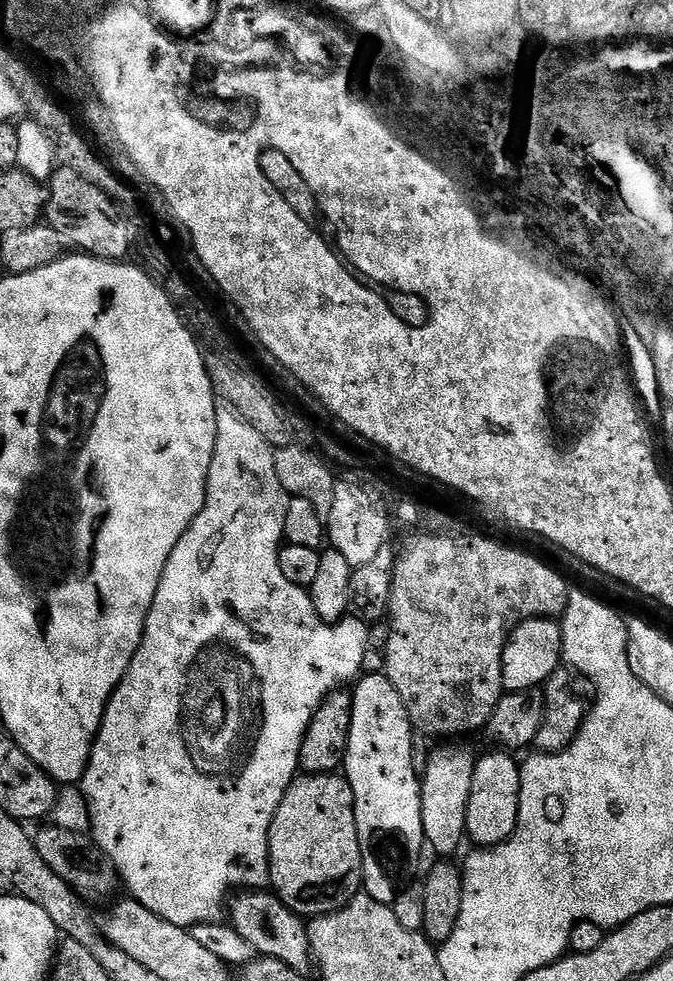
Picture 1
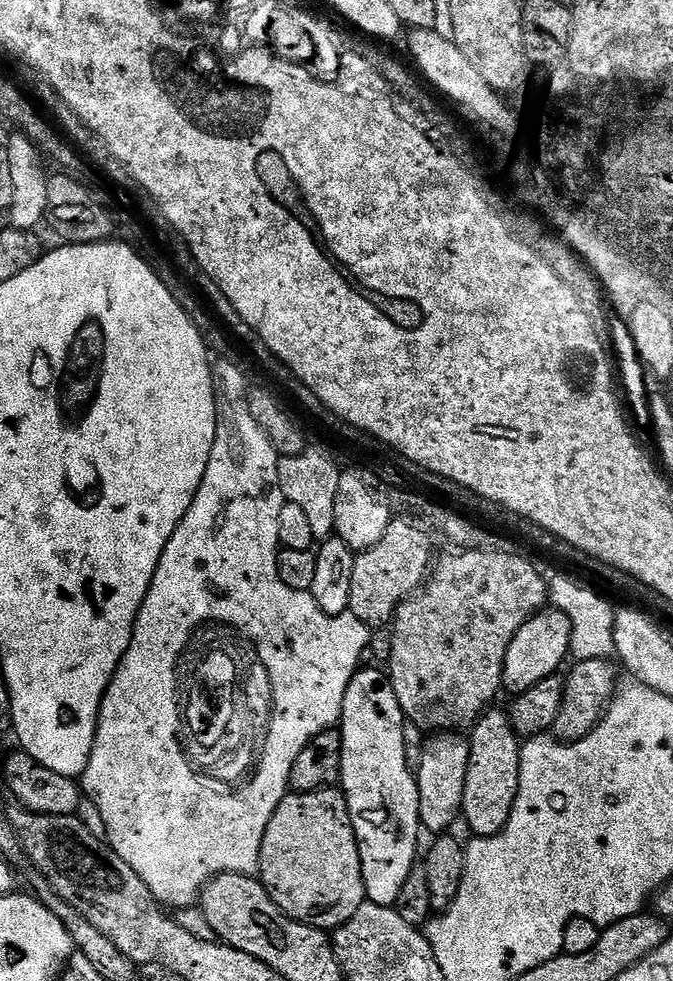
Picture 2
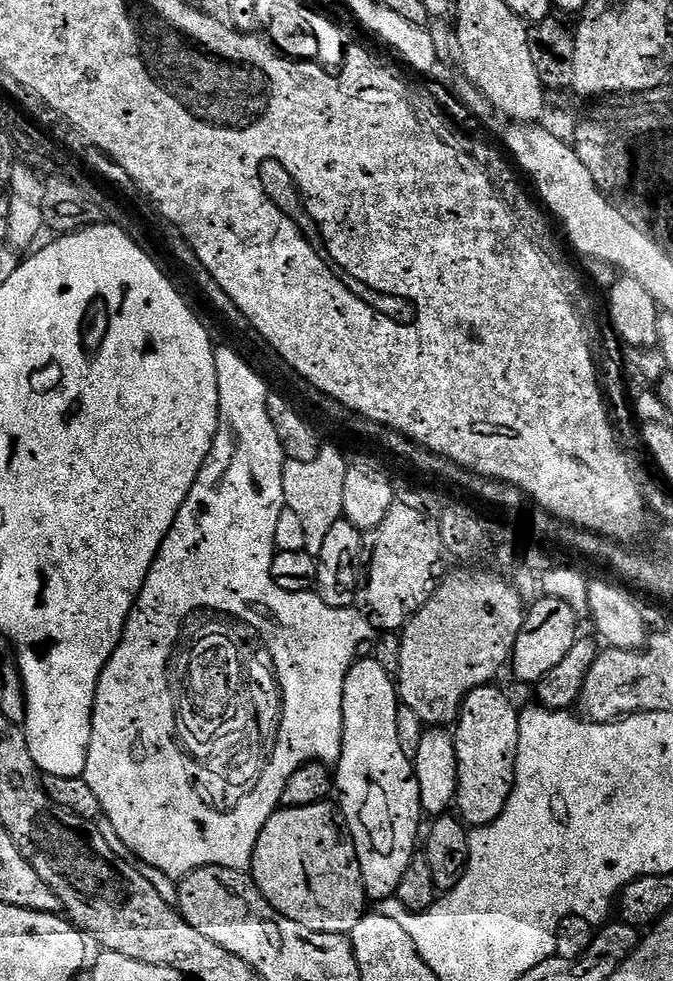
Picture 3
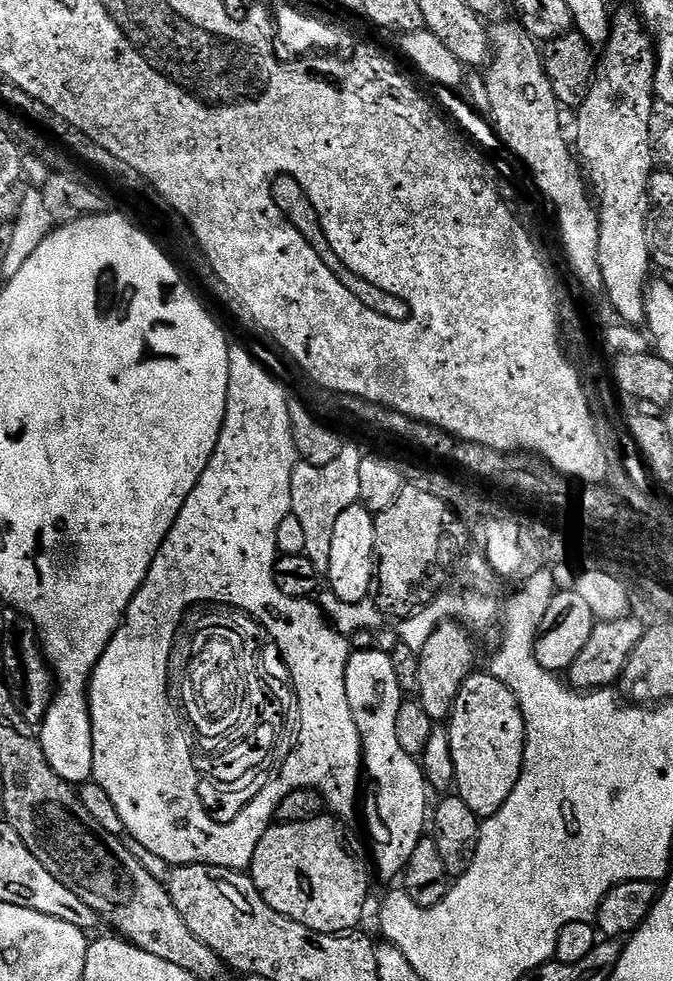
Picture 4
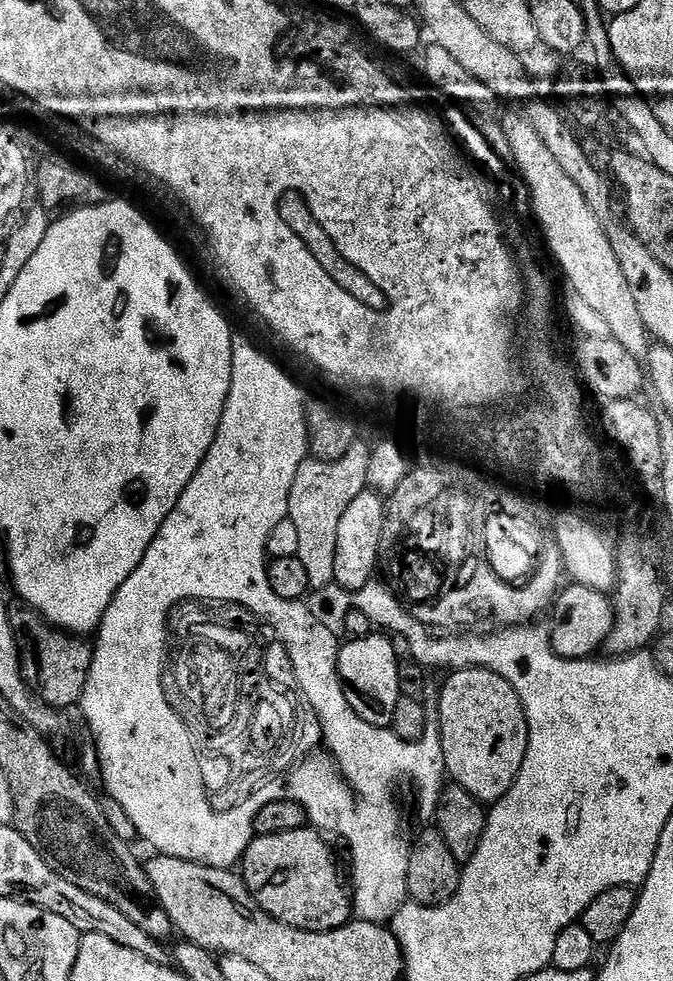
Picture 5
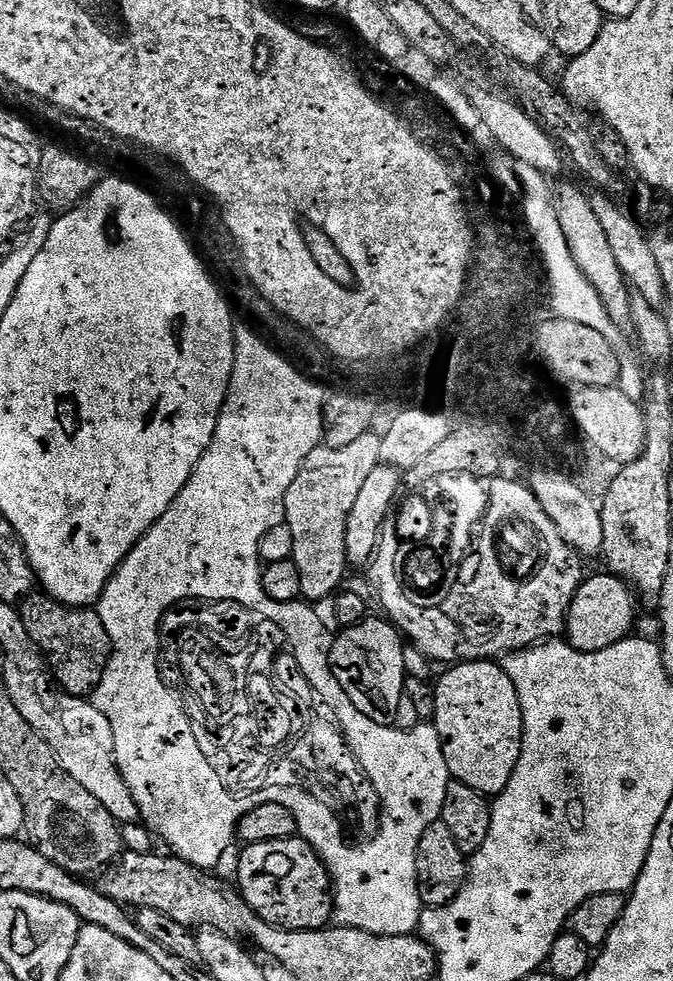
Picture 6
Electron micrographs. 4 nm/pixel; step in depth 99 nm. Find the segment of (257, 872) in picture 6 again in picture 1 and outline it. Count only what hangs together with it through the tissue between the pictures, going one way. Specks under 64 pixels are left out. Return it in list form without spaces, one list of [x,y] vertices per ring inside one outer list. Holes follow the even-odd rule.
[[[307,774],[297,775],[296,779],[286,790],[282,802],[278,802],[278,810],[272,819],[272,825],[268,831],[268,878],[267,883],[271,891],[282,903],[295,912],[301,918],[315,918],[325,916],[331,912],[342,910],[361,891],[364,883],[364,863],[362,862],[362,850],[360,849],[360,839],[358,838],[358,826],[356,825],[356,815],[354,814],[354,790],[350,786],[347,778],[340,774],[329,774],[326,776],[310,776]]]

